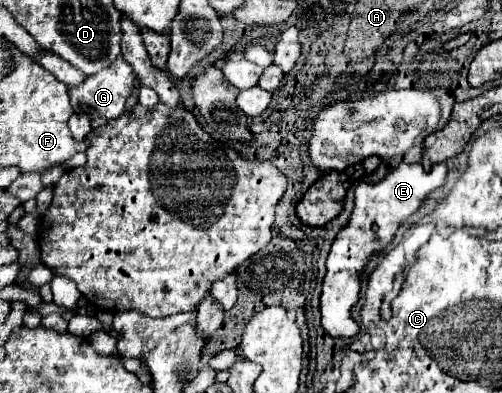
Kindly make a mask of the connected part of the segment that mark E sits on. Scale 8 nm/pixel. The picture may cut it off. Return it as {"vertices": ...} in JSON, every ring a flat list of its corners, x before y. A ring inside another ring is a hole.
{"vertices":[[400,164,396,170,392,170,382,182,378,184,358,184,356,188,356,206,350,218,350,224,346,228,340,230,336,242,332,244,330,256,328,256,328,272,324,278,324,286,322,286,322,296,320,296,320,312,322,312,322,326,324,330,332,336,332,338,354,338,360,334,360,326,356,324,356,320,352,318,352,306,358,302,360,298,360,274,366,268,368,260,374,254,380,254,392,240,396,230,426,202,426,198,440,186,444,186,446,182,446,174,448,168,444,164,434,164,430,170,424,170,422,164]]}

